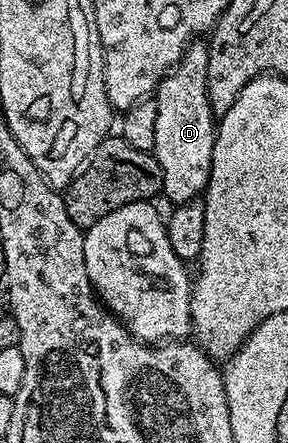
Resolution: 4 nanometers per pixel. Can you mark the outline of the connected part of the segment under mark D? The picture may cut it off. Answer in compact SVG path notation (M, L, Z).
M195 39L186 46L178 64L159 83L152 100L156 103L154 157L162 168L162 193L174 205L199 200L210 184L210 168L216 136L216 111L208 99L207 42Z

